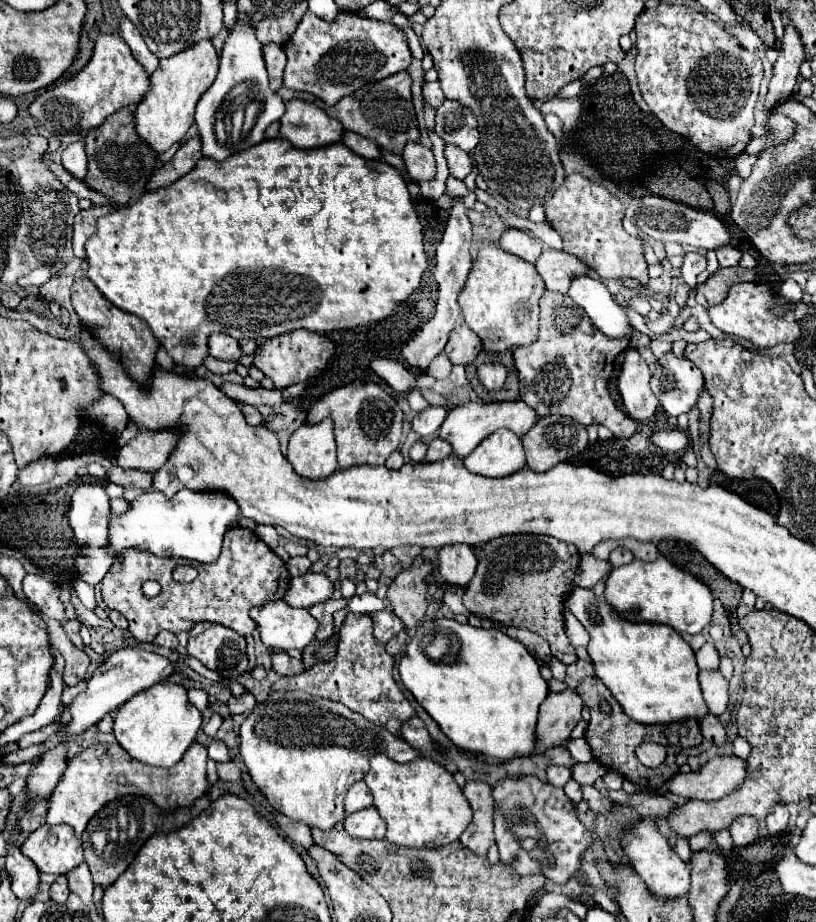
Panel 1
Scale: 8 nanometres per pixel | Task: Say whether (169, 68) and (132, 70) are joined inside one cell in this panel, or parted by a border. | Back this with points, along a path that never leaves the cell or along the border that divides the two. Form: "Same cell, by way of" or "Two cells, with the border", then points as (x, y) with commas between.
Two cells, with the border (132, 109), (136, 108), (137, 104), (142, 99), (144, 99), (146, 93), (148, 93), (149, 88), (151, 87), (151, 74)

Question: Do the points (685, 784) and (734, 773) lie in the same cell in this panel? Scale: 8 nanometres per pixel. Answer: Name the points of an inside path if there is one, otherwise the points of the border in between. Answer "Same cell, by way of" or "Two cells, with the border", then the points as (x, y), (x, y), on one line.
Same cell, by way of (715, 782)

